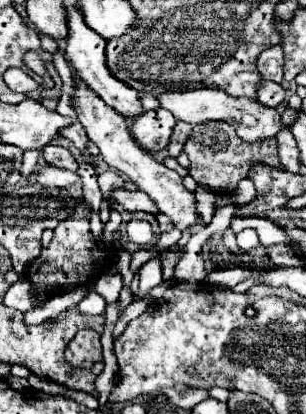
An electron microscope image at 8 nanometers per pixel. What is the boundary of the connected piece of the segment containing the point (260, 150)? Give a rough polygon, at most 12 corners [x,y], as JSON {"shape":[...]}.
{"shape":[[225,121],[195,125],[189,175],[231,193],[253,161],[279,167],[275,137],[243,141]]}

